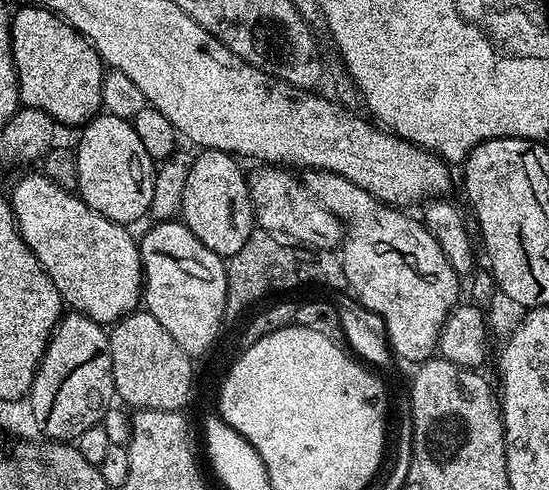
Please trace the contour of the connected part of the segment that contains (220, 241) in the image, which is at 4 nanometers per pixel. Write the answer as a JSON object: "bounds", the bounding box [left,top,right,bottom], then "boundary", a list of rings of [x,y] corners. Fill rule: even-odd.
{"bounds":[180,149,256,259],"boundary":[[[215,149],[201,150],[188,171],[188,184],[184,187],[184,203],[180,214],[192,235],[196,235],[196,239],[200,239],[208,251],[223,259],[236,255],[256,228],[250,182],[237,163],[235,154]]]}

